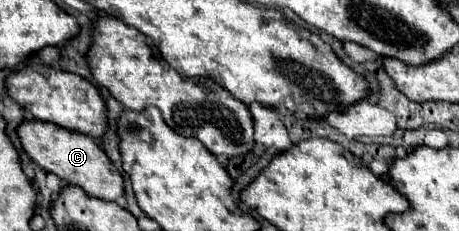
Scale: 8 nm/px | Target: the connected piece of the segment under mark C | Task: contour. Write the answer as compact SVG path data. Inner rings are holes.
M25 120L19 126L17 134L23 142L25 152L31 156L31 160L37 162L47 172L53 172L59 178L63 178L67 184L81 186L87 194L101 198L101 200L117 200L123 196L125 192L123 174L111 164L103 148L91 136L65 130L61 126L41 122L41 120Z

